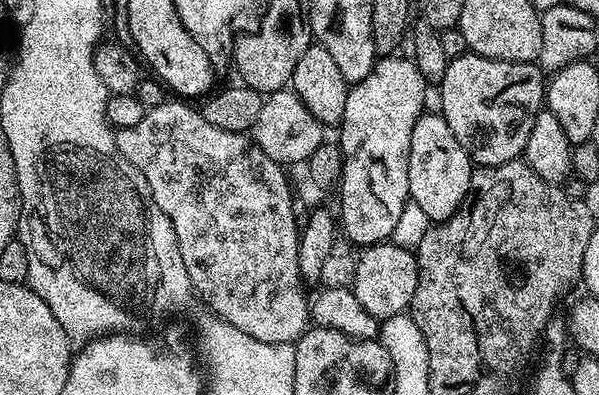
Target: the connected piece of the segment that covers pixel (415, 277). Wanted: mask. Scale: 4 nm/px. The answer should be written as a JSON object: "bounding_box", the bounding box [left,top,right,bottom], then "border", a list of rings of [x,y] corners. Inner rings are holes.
{"bounding_box":[352,242,419,322],"border":[[[392,242],[369,245],[361,252],[362,256],[358,256],[356,260],[352,285],[360,306],[379,322],[405,313],[414,300],[419,282],[417,255],[411,249],[402,248]]]}

